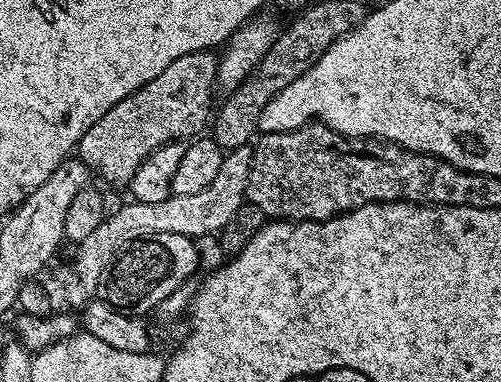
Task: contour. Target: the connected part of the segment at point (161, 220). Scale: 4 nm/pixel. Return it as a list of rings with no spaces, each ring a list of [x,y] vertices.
[[[252,146],[236,147],[225,155],[215,181],[211,181],[211,185],[207,185],[207,189],[201,190],[200,193],[172,194],[167,197],[167,201],[125,201],[119,213],[106,215],[95,233],[76,244],[77,252],[65,271],[66,301],[77,307],[73,309],[84,308],[85,304],[98,294],[102,276],[107,265],[113,260],[113,254],[123,245],[127,245],[127,241],[135,241],[151,233],[179,233],[194,241],[200,240],[200,235],[216,236],[231,217],[235,216],[239,207],[247,202],[247,176],[251,173],[252,160]]]

